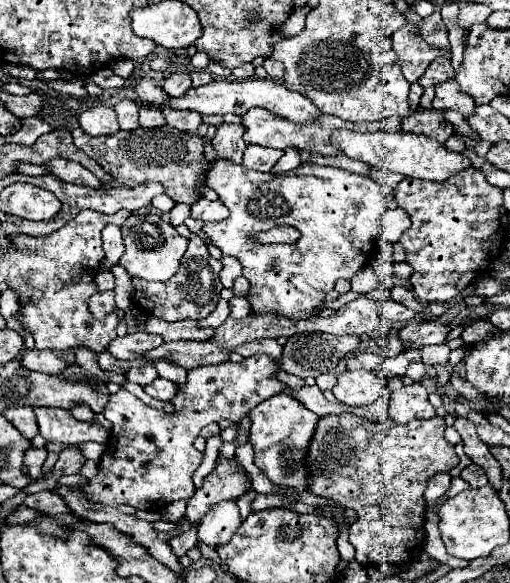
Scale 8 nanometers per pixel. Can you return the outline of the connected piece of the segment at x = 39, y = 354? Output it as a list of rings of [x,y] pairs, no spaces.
[[[38,349],[26,351],[24,357],[20,357],[20,363],[26,369],[38,371],[38,373],[46,373],[46,375],[60,375],[66,369],[66,363],[56,353],[38,351]]]

